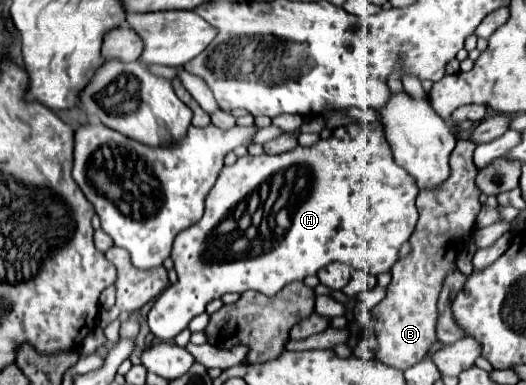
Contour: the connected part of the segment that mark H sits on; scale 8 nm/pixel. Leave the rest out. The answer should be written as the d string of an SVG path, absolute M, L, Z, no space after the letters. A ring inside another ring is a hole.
M374 122L374 124L346 124L346 126L338 126L332 134L332 138L328 140L320 140L316 142L314 146L310 148L304 148L304 146L298 146L296 150L290 150L290 152L284 152L284 154L278 154L278 156L270 156L270 154L260 154L260 156L242 156L238 158L232 166L224 166L216 184L212 186L210 194L206 196L204 200L204 216L190 228L182 230L176 240L174 240L174 248L172 248L172 260L174 260L174 268L178 272L178 284L174 286L168 286L156 300L156 304L152 306L150 314L148 314L148 326L152 328L152 334L158 338L158 340L174 340L176 334L180 334L188 322L202 314L206 310L206 304L214 298L220 298L222 294L226 292L246 292L246 290L256 290L256 292L262 292L266 296L274 296L276 292L280 292L286 284L290 282L296 282L296 280L304 280L306 276L310 274L316 274L322 266L326 266L328 262L344 262L348 266L354 266L354 268L362 268L374 276L378 276L380 272L386 272L394 266L394 262L398 260L398 248L412 236L414 232L414 226L416 226L416 220L418 220L418 210L414 206L414 200L416 200L416 194L418 194L418 188L414 186L414 178L410 178L410 174L406 174L406 170L402 170L392 154L390 154L390 144L386 142L386 136L384 136L384 130L382 130L382 124L380 122ZM228 222L236 222L236 228L232 230Z

